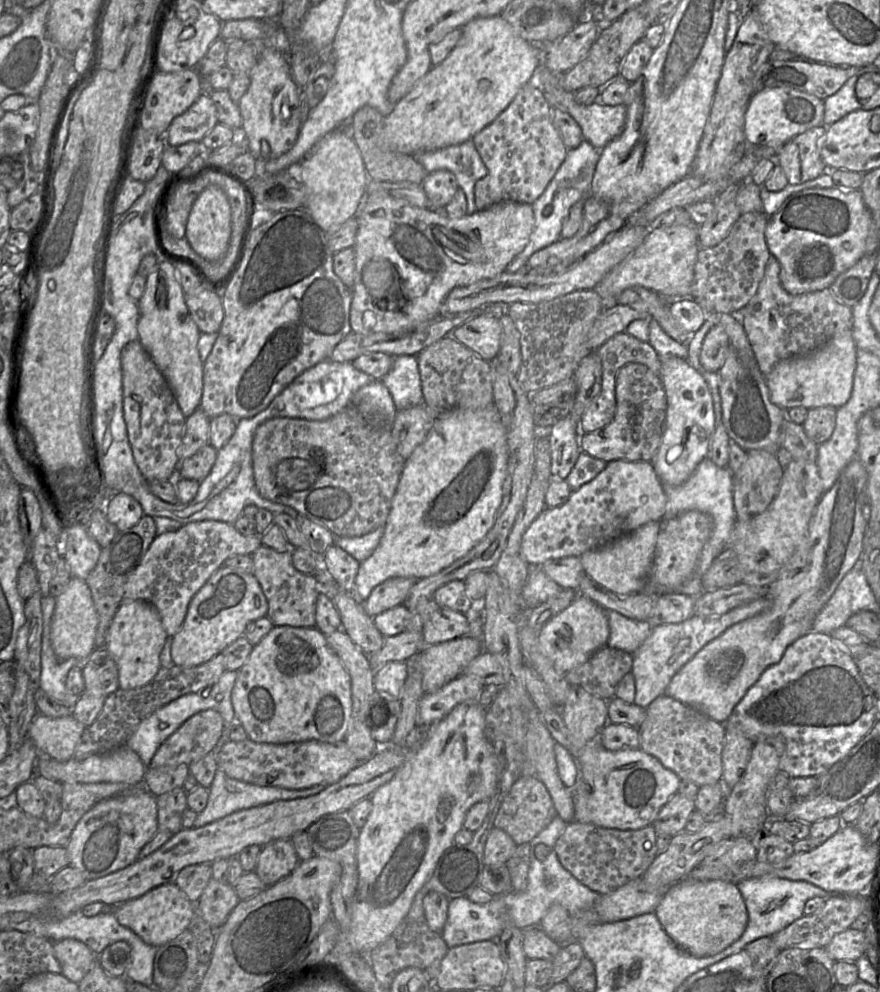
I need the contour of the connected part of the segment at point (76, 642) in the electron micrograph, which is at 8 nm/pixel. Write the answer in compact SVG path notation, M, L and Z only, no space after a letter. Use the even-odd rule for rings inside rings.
M71 577L65 590L55 598L55 608L51 620L51 642L55 655L61 659L77 658L85 661L95 650L98 614L92 593L86 581Z

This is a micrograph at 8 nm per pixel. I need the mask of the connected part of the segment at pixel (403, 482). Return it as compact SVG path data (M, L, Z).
M494 403L483 409L451 409L437 414L425 440L406 460L384 534L370 557L360 563L355 578L357 600L366 600L372 590L390 578L423 579L465 556L492 528L503 498L508 471L507 427Z

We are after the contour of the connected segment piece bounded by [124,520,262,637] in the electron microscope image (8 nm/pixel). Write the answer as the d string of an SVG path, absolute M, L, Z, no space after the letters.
M202 520L183 524L178 530L157 535L139 567L130 576L124 599L144 600L158 610L168 636L175 636L186 618L194 595L225 561L235 555L252 555L262 545L261 535L245 536L233 524Z

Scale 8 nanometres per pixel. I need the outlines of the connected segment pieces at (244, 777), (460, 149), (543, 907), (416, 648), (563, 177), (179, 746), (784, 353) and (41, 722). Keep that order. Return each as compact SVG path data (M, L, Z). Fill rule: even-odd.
M251 739L229 740L218 757L218 768L230 778L259 786L296 790L334 784L359 764L345 742L331 744L317 740L286 744L258 743Z
M473 139L446 148L421 151L414 156L428 173L437 170L452 172L459 188L465 193L467 214L477 211L474 187L478 180L487 175L488 169L477 151Z
M558 814L542 829L529 844L529 870L524 891L512 889L494 895L486 903L472 902L467 896L449 900L448 916L441 935L449 948L483 940L496 940L504 928L510 924L520 929L539 925L547 909L553 904L563 906L572 916L590 909L602 896L579 882L558 859L555 843L564 831L567 822Z
M415 614L406 630L397 635L386 637L381 649L368 655L373 676L388 662L406 661L420 652L423 646L422 622Z
M588 140L573 149L568 149L566 158L558 171L546 187L545 191L532 203L535 225L525 248L517 254L506 266L505 271L515 273L526 268L529 258L538 250L549 246L561 238L564 218L569 209L580 200L585 200L591 193L591 183L597 163L600 159L600 150Z
M208 709L186 720L159 747L148 768L190 765L210 753L222 736L221 714Z
M771 255L755 295L739 312L729 313L738 315L752 346L755 360L764 376L768 375L779 361L793 356L810 354L825 345L835 334L852 330L853 327L852 309L840 303L829 288L802 294L791 294L783 288L779 274L780 264Z
M38 713L28 728L28 738L41 752L65 762L74 757L86 728L72 714L52 718Z

